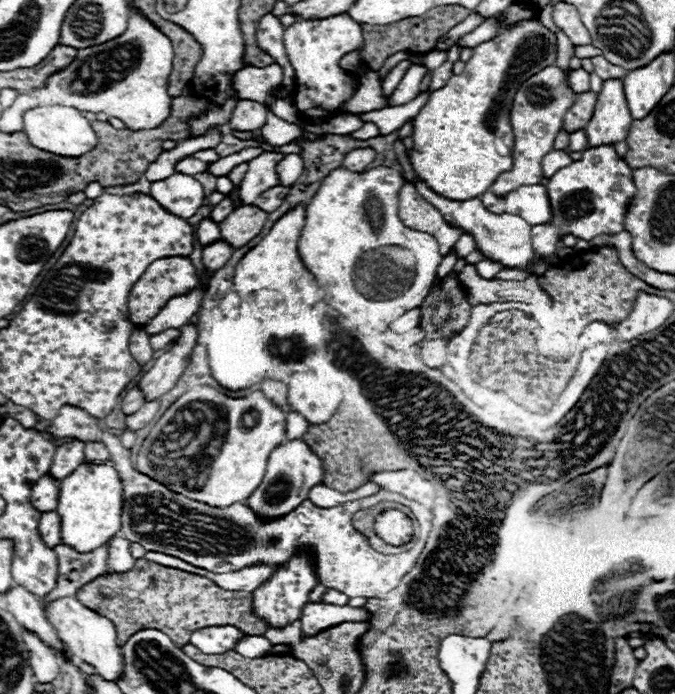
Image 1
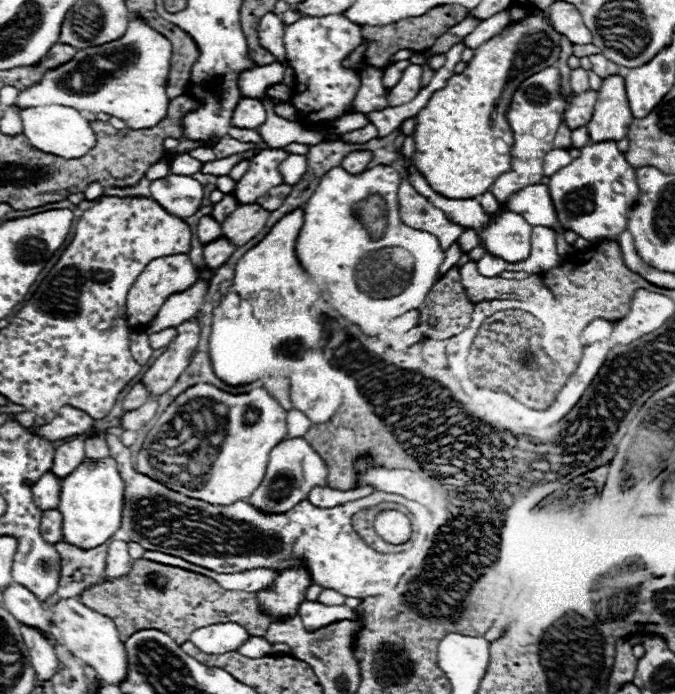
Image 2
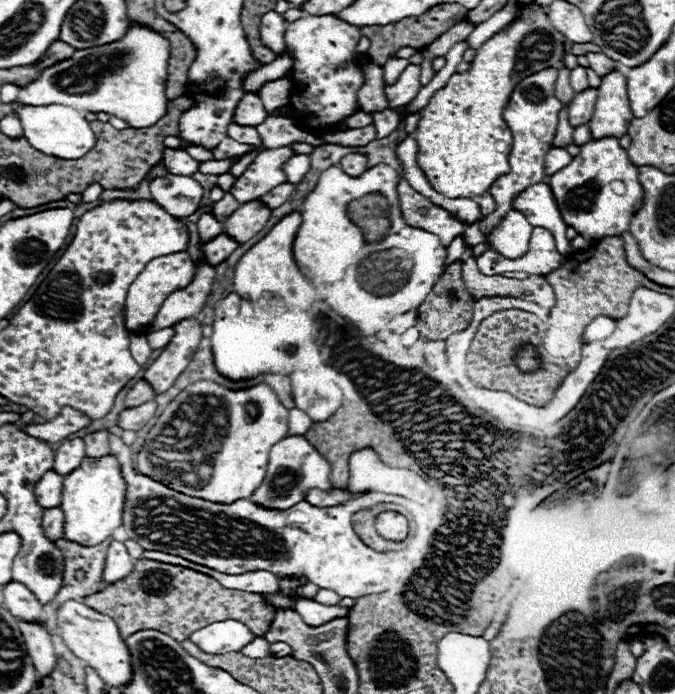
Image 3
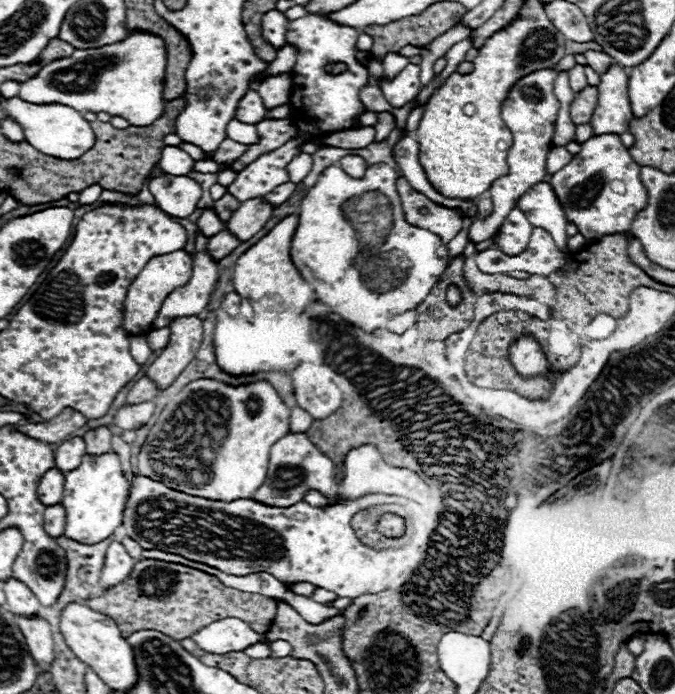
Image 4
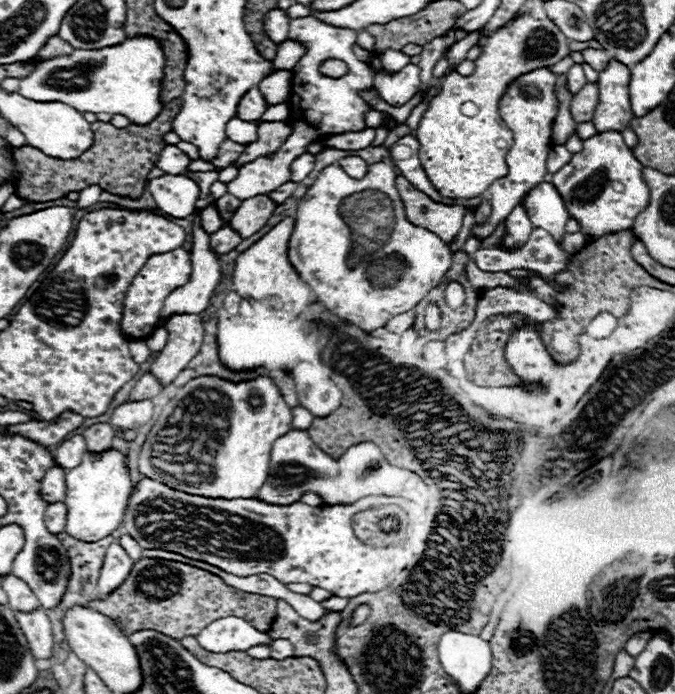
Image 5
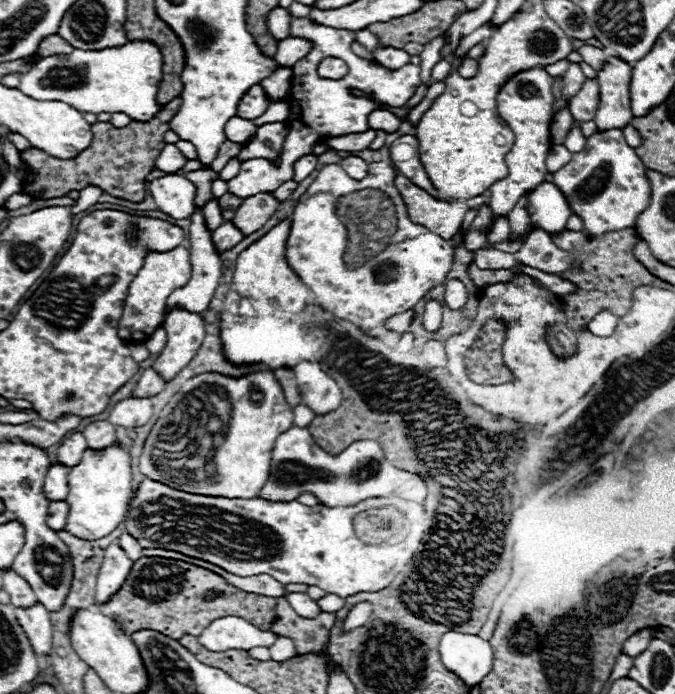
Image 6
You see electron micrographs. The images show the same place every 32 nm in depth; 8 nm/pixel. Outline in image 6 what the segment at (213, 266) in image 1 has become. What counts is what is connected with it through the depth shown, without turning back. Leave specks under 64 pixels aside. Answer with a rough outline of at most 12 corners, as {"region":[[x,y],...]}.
{"region":[[230,220],[212,232],[218,250],[236,246],[244,234]]}

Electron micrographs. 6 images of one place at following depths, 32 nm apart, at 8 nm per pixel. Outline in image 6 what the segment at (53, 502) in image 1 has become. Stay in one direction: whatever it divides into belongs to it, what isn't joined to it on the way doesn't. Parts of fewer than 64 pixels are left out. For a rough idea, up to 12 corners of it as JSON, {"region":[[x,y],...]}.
{"region":[[52,464],[44,478],[44,494],[64,500],[68,466]]}

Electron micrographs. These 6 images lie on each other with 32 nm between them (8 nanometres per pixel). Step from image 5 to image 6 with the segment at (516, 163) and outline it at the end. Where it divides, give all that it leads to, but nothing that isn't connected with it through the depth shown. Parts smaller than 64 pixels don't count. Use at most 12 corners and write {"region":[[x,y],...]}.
{"region":[[542,68],[508,78],[498,112],[516,140],[508,176],[488,190],[508,214],[548,174],[552,80]]}

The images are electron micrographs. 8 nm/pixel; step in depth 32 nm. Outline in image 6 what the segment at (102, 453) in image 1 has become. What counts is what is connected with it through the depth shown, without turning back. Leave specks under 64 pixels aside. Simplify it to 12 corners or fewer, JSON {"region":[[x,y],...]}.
{"region":[[104,420],[90,422],[88,448],[100,450],[116,440],[116,428]]}

